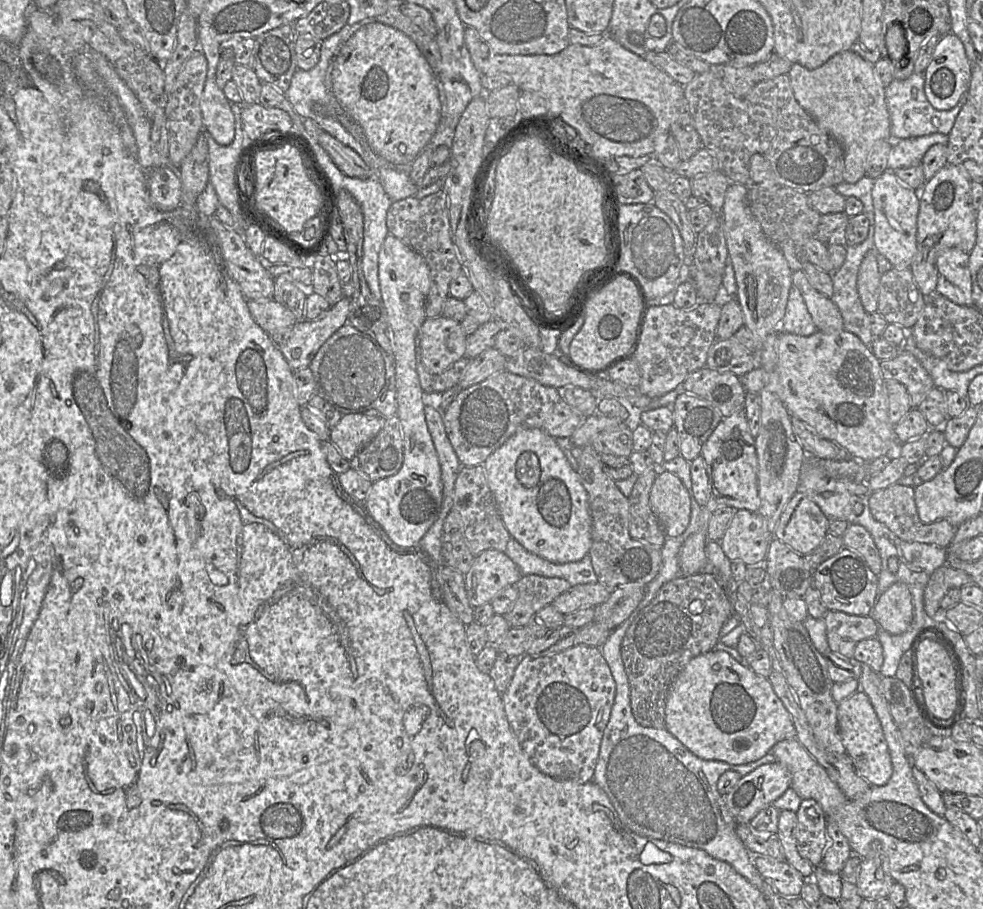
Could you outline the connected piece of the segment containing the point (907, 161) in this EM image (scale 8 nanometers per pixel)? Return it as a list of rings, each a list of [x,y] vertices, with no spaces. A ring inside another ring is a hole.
[[[942,133],[907,139],[890,137],[888,141],[892,144],[892,149],[888,157],[888,170],[921,165],[922,158],[930,147],[936,144],[947,145],[948,139],[948,135]]]

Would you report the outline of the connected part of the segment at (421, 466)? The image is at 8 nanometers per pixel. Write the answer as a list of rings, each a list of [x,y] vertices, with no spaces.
[[[388,235],[378,258],[381,298],[392,332],[393,366],[397,413],[403,438],[403,463],[399,471],[372,483],[365,507],[373,521],[401,548],[417,548],[436,520],[442,501],[441,470],[428,431],[424,407],[426,394],[416,372],[415,348],[422,324],[427,319],[425,302],[430,289],[430,272],[425,259],[393,235]]]

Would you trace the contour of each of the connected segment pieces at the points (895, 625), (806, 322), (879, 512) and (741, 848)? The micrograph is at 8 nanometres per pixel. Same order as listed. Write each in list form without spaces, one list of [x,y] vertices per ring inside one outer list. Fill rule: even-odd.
[[[896,582],[880,593],[869,616],[880,629],[889,634],[905,633],[910,628],[914,616],[912,595],[908,586]]]
[[[792,286],[787,302],[786,313],[780,324],[780,333],[810,336],[818,331],[807,309],[800,291]]]
[[[894,484],[871,492],[869,496],[869,509],[872,516],[904,541],[947,548],[953,541],[956,527],[947,520],[938,520],[930,524],[922,522],[918,515],[914,490],[913,486]]]
[[[681,456],[661,465],[654,464],[657,474],[668,471],[684,484],[691,506],[690,522],[679,536],[667,537],[660,549],[661,564],[657,576],[645,587],[644,595],[636,609],[600,647],[616,684],[616,694],[611,715],[605,727],[599,756],[592,782],[608,796],[623,825],[632,832],[681,845],[704,850],[712,857],[727,862],[744,876],[759,891],[765,879],[757,870],[754,855],[744,846],[736,833],[738,822],[725,805],[718,792],[719,777],[728,770],[742,776],[757,767],[777,761],[772,752],[746,764],[729,764],[724,761],[705,760],[694,755],[669,731],[641,726],[634,718],[630,704],[630,687],[621,657],[621,643],[629,626],[637,615],[650,603],[666,583],[682,576],[679,566],[679,551],[686,539],[698,530],[698,520],[703,507],[692,494],[690,462]]]

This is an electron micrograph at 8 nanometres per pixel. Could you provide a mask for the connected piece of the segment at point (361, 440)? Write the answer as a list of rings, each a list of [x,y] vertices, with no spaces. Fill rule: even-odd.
[[[347,414],[330,429],[329,440],[347,460],[352,459],[379,433],[385,424],[382,416],[367,417],[361,414]]]

